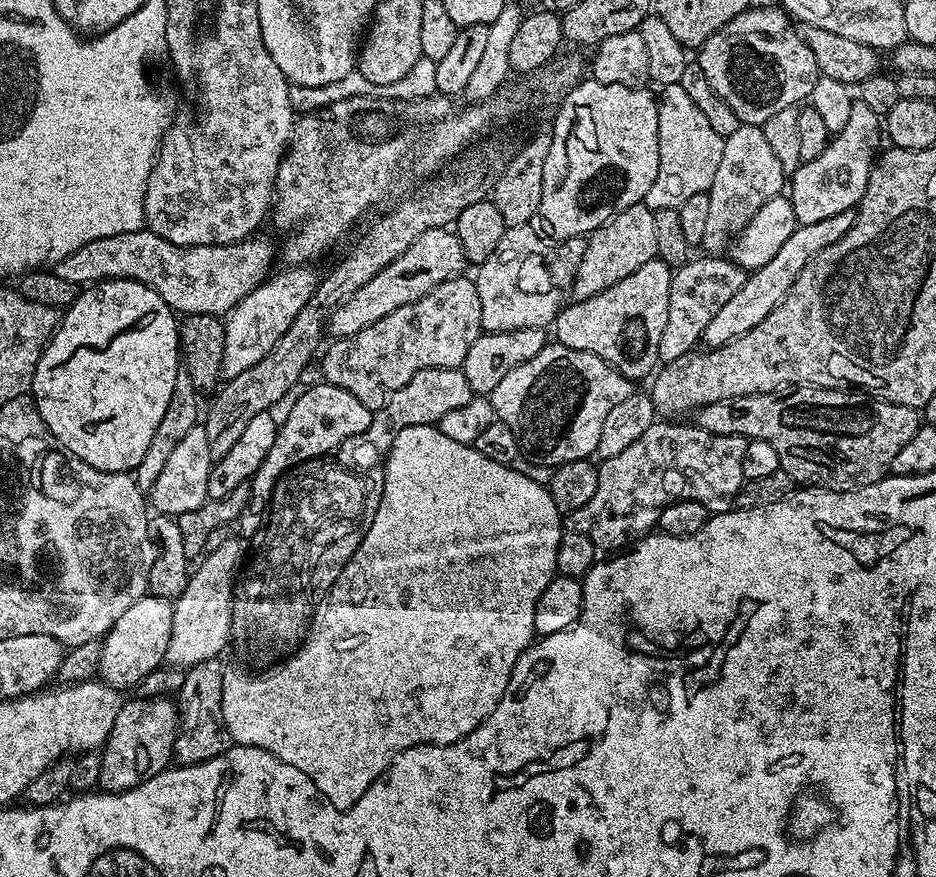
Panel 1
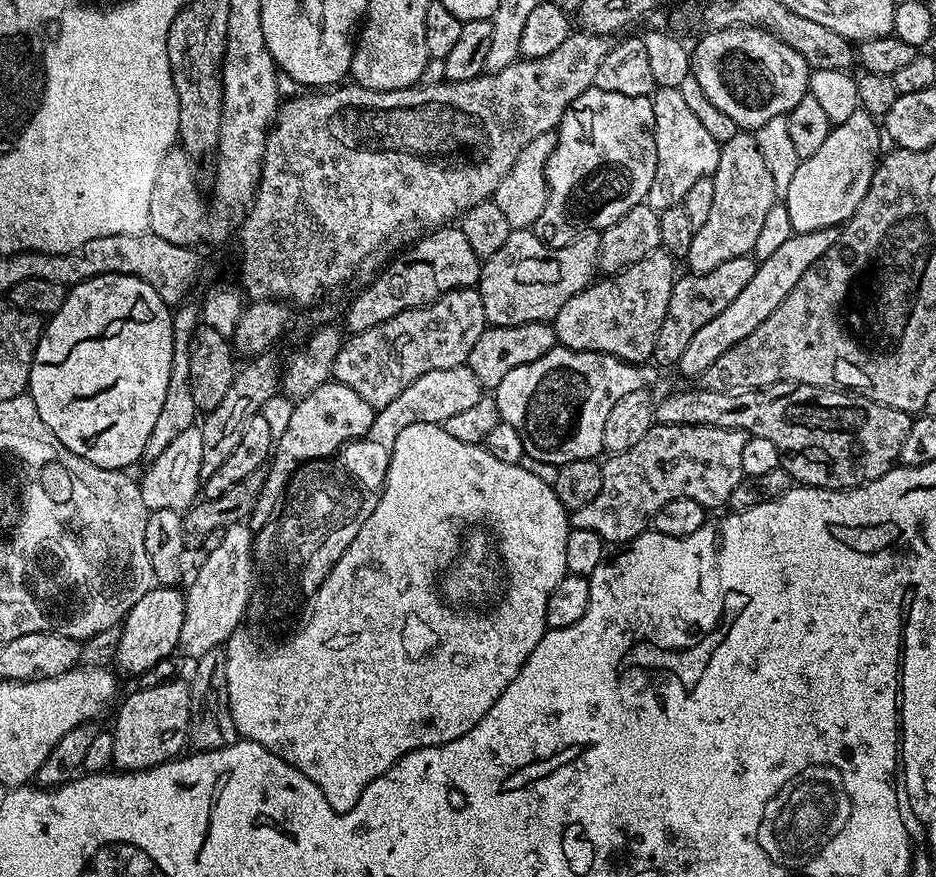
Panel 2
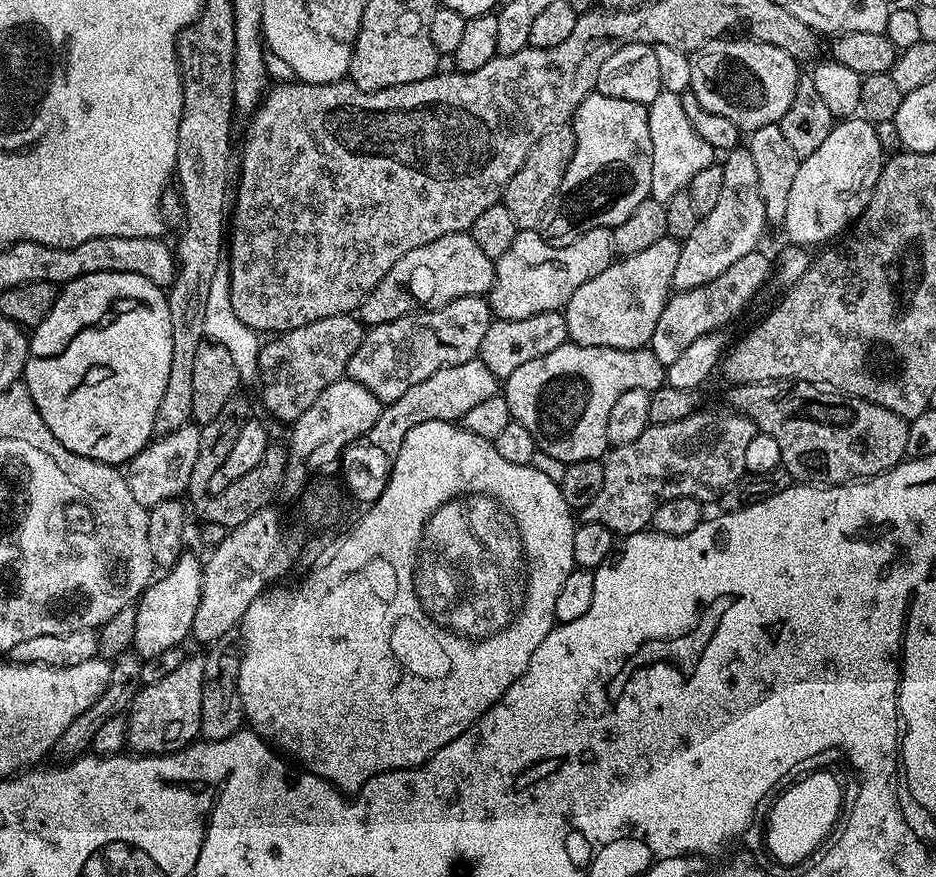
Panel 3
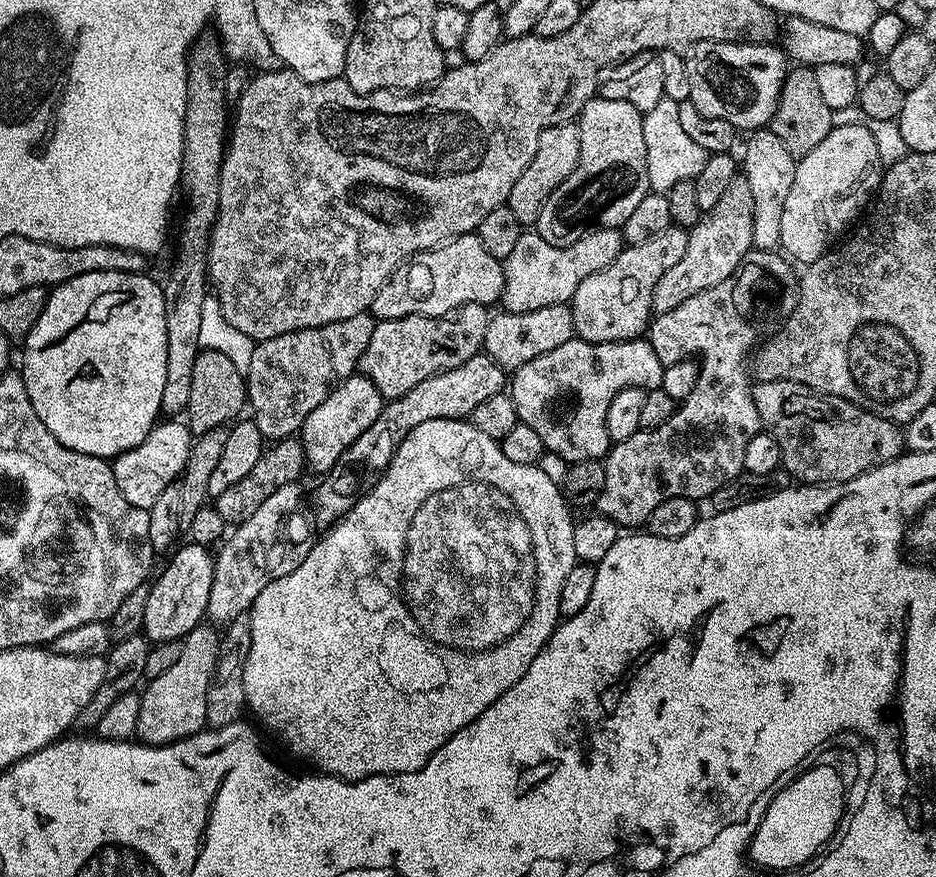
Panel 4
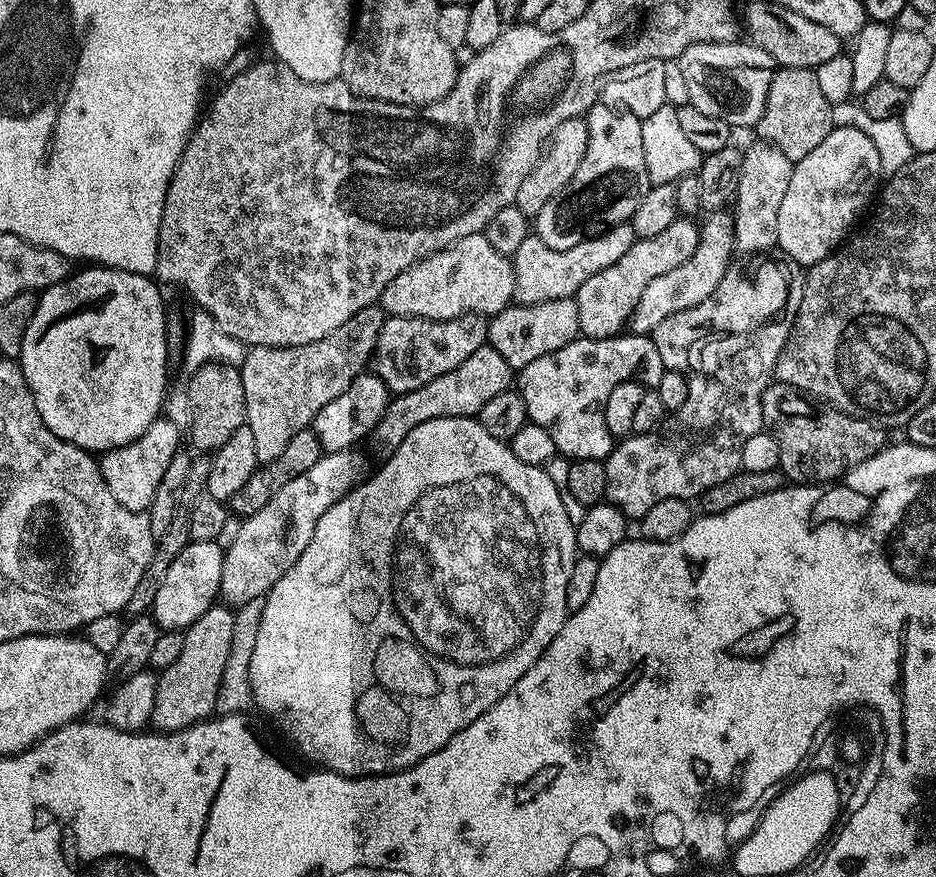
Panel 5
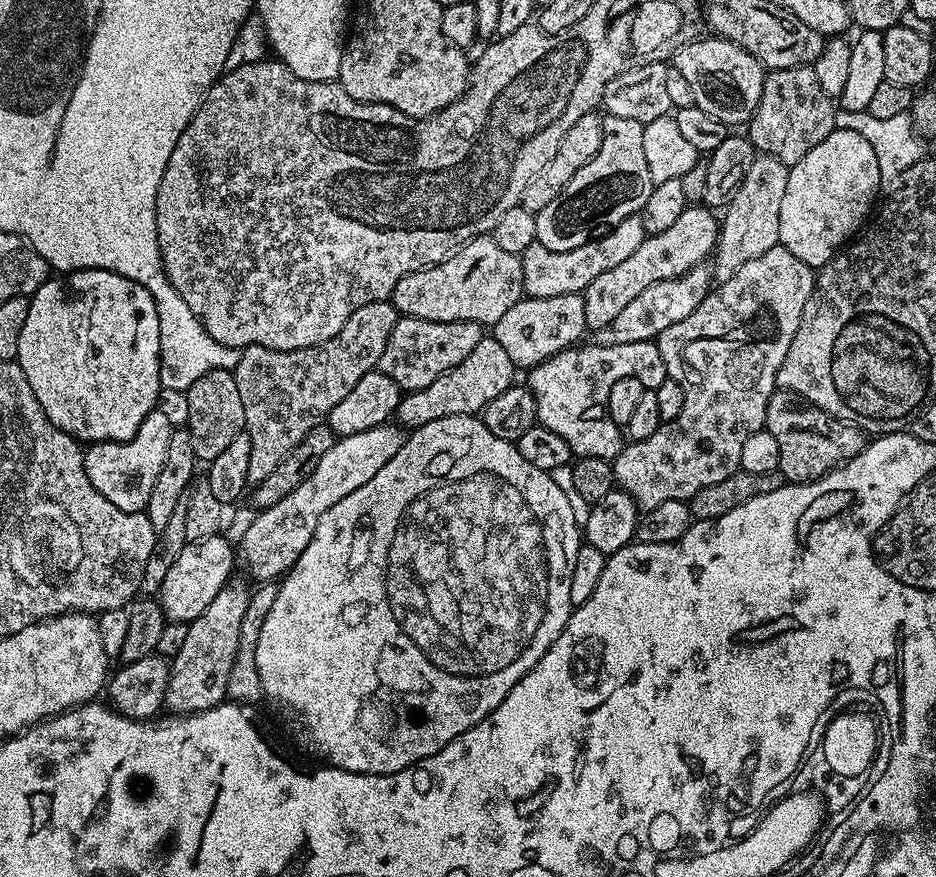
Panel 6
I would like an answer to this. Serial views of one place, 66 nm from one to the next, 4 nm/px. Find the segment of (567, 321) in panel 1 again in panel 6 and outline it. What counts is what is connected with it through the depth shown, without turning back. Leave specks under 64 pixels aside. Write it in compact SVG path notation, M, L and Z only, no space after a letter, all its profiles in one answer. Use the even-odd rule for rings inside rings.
M690 206L662 234L645 235L642 246L625 258L618 266L598 274L583 292L586 322L589 329L597 330L612 322L638 294L656 282L666 282L686 274L691 268L703 265L713 255L720 236L721 221L717 213L707 206Z

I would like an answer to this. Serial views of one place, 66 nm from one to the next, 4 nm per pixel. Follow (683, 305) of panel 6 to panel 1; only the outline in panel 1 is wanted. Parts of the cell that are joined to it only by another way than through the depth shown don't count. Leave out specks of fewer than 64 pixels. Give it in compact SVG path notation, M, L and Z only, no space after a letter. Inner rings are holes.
M741 124L734 134L724 137L724 149L722 150L722 162L718 162L718 170L714 174L714 182L708 187L707 194L710 198L710 214L706 221L706 235L701 247L710 254L718 254L731 243L732 237L740 232L750 218L769 200L781 195L786 188L786 173L782 162L774 155L774 149L770 142L766 142L766 134L763 127L758 124Z

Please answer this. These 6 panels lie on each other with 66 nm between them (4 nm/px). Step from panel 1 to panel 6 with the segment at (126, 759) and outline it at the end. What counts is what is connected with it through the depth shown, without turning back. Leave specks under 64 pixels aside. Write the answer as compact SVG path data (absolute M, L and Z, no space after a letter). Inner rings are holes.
M233 579L218 590L218 595L198 618L194 618L186 630L186 638L182 641L182 650L171 657L169 682L165 690L163 707L172 714L187 714L190 712L205 712L211 708L225 703L228 691L226 682L230 682L230 669L234 666L234 658L238 654L238 638L242 634L242 618L246 614L246 606L250 595L249 585L244 585L242 581Z

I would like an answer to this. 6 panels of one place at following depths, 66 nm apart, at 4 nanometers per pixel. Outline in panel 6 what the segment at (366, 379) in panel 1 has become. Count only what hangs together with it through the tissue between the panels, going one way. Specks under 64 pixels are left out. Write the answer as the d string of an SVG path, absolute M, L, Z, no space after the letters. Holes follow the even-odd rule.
M400 316L394 330L390 330L378 371L386 374L386 378L394 378L394 382L405 393L417 392L430 386L434 378L446 374L446 370L454 370L454 366L458 366L462 358L470 355L470 350L474 350L474 346L478 346L485 335L482 325L473 320L430 322L413 316Z

